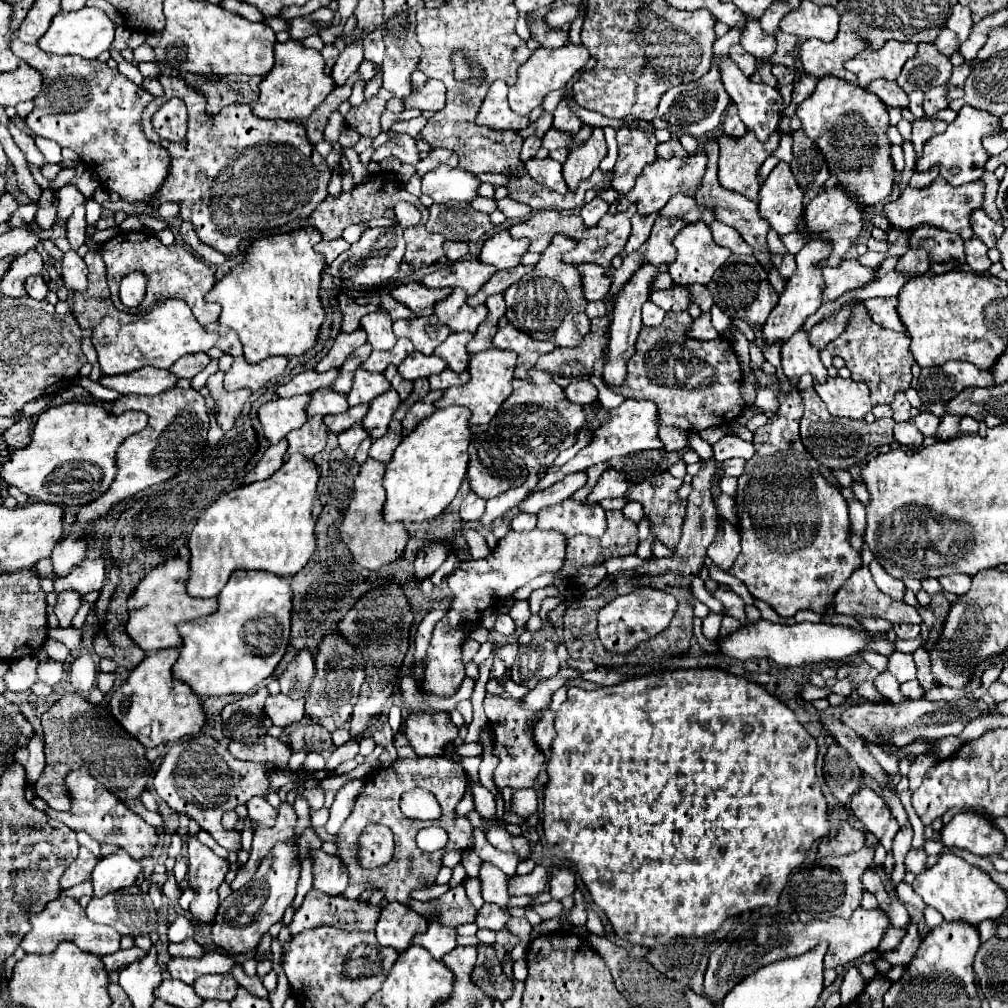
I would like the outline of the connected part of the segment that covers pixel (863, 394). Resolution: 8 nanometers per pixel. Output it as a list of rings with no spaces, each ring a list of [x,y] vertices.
[[[828,377],[826,383],[814,381],[814,389],[828,405],[828,411],[836,417],[864,419],[864,415],[872,411],[870,389],[866,383],[856,383],[842,377]]]

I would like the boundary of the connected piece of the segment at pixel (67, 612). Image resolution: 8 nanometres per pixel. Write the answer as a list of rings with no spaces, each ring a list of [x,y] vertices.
[[[64,591],[58,595],[54,611],[62,629],[72,627],[72,617],[76,615],[78,607],[80,607],[80,595],[76,591]]]

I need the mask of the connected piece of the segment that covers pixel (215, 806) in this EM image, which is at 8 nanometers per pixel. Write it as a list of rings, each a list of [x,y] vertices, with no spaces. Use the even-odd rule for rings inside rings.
[[[198,735],[170,747],[152,779],[152,785],[158,797],[162,797],[174,811],[186,813],[196,819],[200,827],[206,829],[228,851],[238,851],[240,835],[234,831],[226,831],[220,825],[220,817],[224,811],[234,809],[238,803],[246,803],[254,795],[264,797],[268,779],[264,775],[262,763],[238,761],[224,747],[220,747],[216,739]]]

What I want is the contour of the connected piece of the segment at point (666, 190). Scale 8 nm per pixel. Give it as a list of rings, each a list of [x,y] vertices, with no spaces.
[[[704,153],[688,155],[686,159],[676,159],[676,157],[674,159],[656,159],[654,163],[646,165],[644,173],[636,179],[630,193],[626,193],[626,199],[638,207],[638,215],[642,215],[642,217],[660,213],[672,195],[676,195],[676,193],[694,195],[704,177],[704,171],[706,171],[706,155]]]

